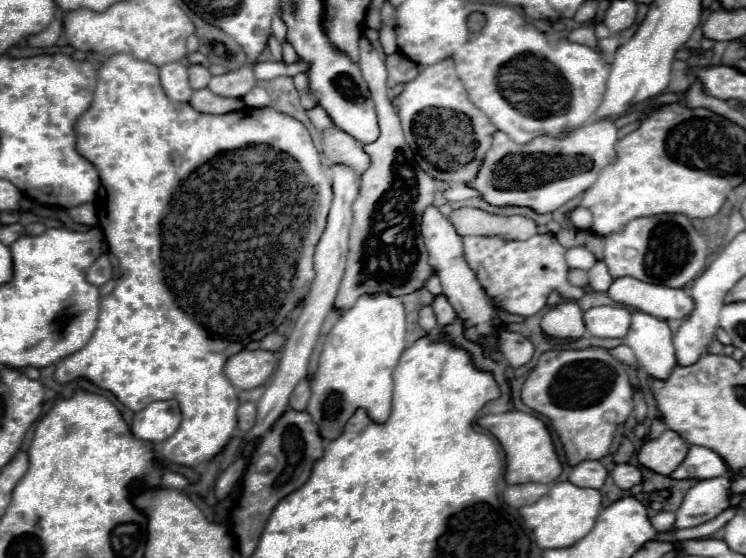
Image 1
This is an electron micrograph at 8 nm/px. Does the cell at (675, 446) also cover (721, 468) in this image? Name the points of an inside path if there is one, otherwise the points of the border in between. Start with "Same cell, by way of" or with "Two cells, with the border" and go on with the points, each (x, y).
Two cells, with the border (670, 476), (684, 461), (684, 458), (687, 458), (691, 445)

